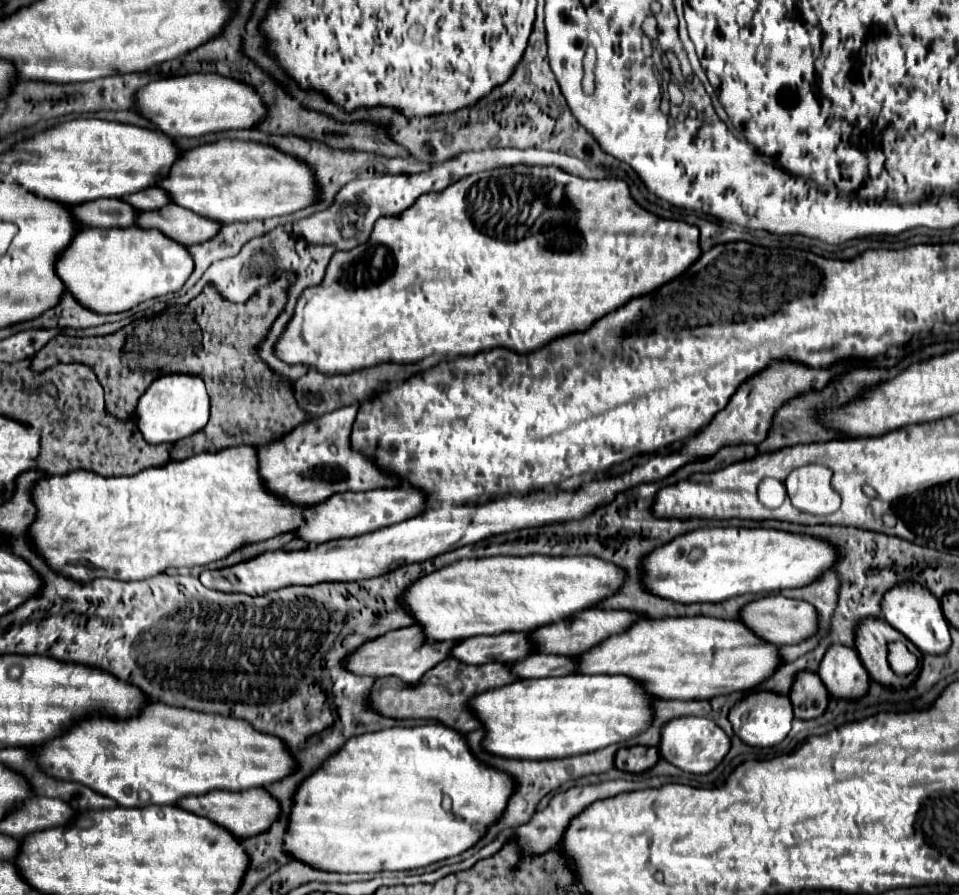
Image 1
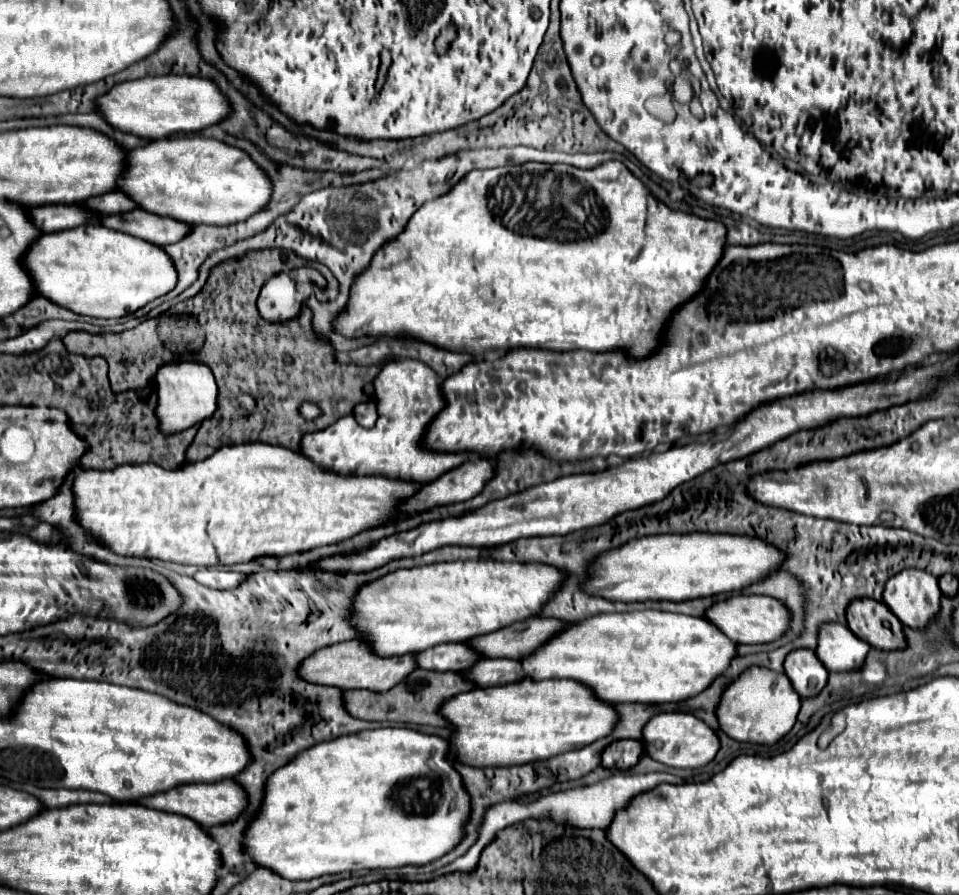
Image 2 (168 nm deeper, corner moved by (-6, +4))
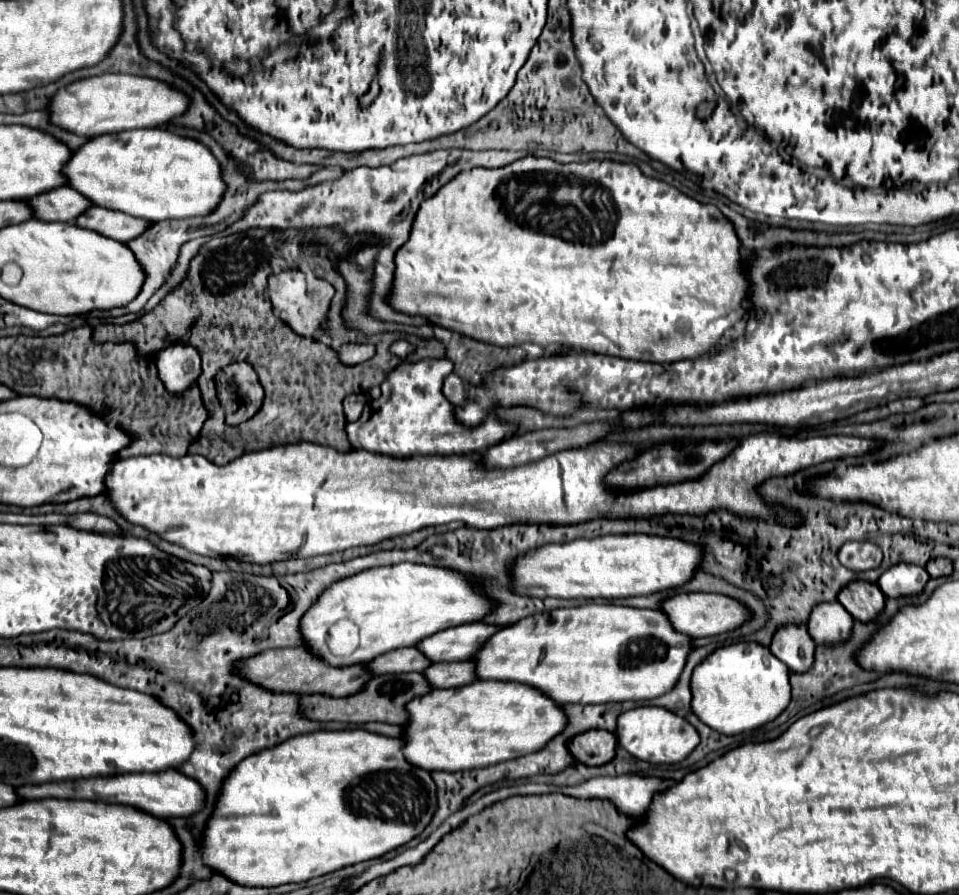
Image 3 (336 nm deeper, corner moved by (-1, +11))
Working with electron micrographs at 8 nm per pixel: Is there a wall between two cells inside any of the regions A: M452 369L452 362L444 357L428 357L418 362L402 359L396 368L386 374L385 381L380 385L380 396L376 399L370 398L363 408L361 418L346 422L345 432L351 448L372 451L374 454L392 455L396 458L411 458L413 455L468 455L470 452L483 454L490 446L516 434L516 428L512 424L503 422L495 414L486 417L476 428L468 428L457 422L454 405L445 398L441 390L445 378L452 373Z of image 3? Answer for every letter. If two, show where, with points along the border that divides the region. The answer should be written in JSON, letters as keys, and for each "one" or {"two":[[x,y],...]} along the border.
{"A":"one"}

